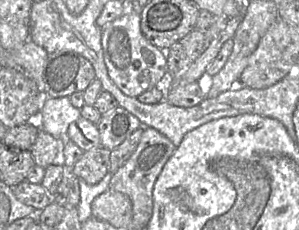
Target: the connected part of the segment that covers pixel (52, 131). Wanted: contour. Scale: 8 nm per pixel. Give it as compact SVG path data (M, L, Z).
M69 97L44 98L36 122L41 130L65 144L69 125L80 117L80 109L71 104Z

